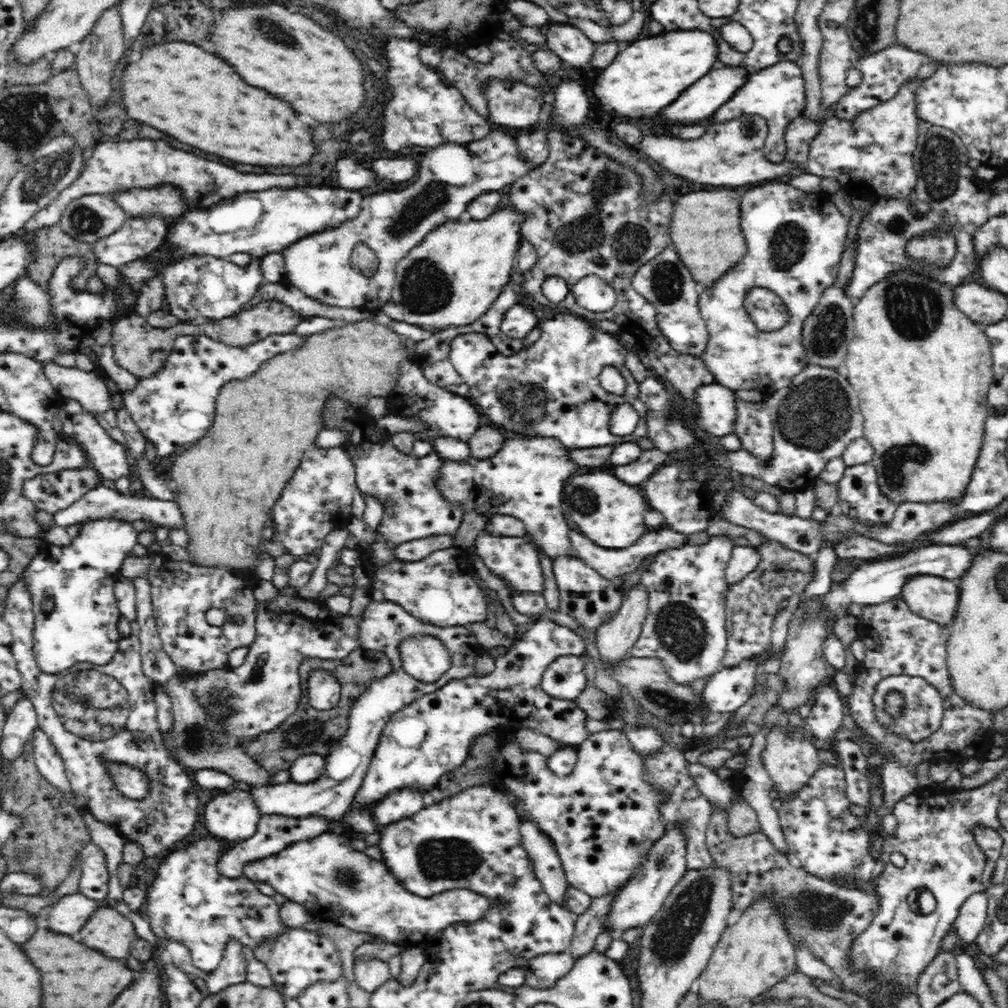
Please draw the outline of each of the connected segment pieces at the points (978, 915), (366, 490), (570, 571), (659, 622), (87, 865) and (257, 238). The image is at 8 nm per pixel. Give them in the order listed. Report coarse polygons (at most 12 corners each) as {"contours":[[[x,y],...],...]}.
{"contours":[[[986,892],[971,894],[953,926],[957,938],[974,944],[986,918]],[[326,402],[322,429],[357,490],[382,505],[384,542],[454,538],[466,510],[436,488],[436,451],[404,456],[367,410]],[[580,557],[552,564],[559,611],[584,630],[623,604],[620,587]],[[712,537],[655,555],[648,613],[628,652],[676,684],[712,676],[727,646],[724,570]],[[82,850],[78,892],[102,902],[110,882],[105,852]],[[342,188],[246,192],[170,224],[119,266],[140,296],[187,257],[282,253],[356,218]]]}

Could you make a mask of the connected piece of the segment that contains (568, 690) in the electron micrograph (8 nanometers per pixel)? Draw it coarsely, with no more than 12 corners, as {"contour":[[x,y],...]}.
{"contour":[[558,657],[543,672],[551,697],[576,700],[586,686],[583,658]]}

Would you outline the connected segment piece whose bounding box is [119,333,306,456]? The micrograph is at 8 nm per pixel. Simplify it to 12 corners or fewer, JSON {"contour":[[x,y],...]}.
{"contour":[[180,336],[165,366],[119,391],[158,456],[206,436],[217,395],[302,346]]}

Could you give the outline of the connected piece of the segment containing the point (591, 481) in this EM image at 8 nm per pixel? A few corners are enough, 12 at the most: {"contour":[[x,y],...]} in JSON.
{"contour":[[604,472],[570,477],[561,509],[598,546],[648,532],[644,496]]}

